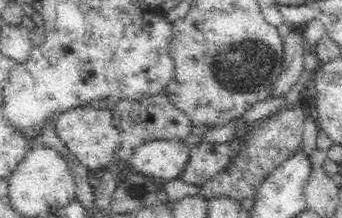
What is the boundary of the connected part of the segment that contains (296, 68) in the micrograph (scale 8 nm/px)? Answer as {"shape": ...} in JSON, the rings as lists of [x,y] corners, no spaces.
{"shape":[[[307,25],[293,27],[289,35],[283,40],[284,44],[284,62],[283,71],[278,77],[278,81],[272,85],[272,93],[270,97],[284,97],[300,77],[303,70],[303,58],[306,52],[305,30]]]}

